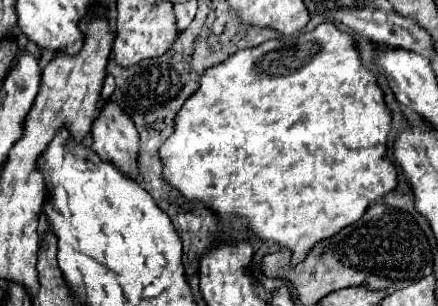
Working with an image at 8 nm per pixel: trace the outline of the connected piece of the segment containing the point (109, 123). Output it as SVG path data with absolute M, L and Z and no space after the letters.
M106 103L96 117L92 125L92 149L102 161L116 165L124 175L140 181L138 131L116 103Z

